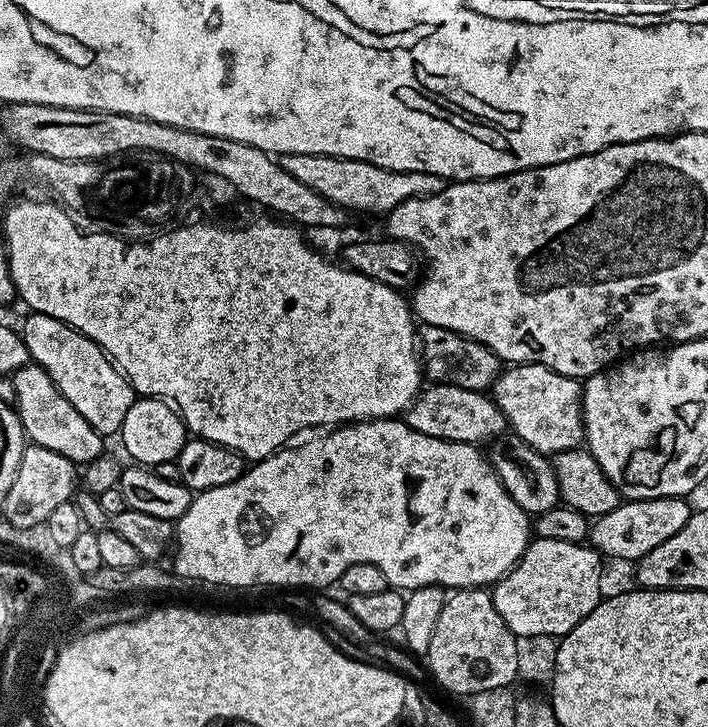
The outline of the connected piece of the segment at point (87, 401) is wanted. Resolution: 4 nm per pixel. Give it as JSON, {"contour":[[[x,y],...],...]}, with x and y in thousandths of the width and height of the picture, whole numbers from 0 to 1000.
{"contour":[[[58,429],[40,432],[31,461],[44,499],[71,514],[76,531],[82,531],[93,553],[99,553],[99,558],[105,558],[105,564],[110,564],[110,569],[127,580],[134,594],[148,602],[162,601],[178,575],[178,564],[184,564],[195,542],[144,480],[110,454]]]}

